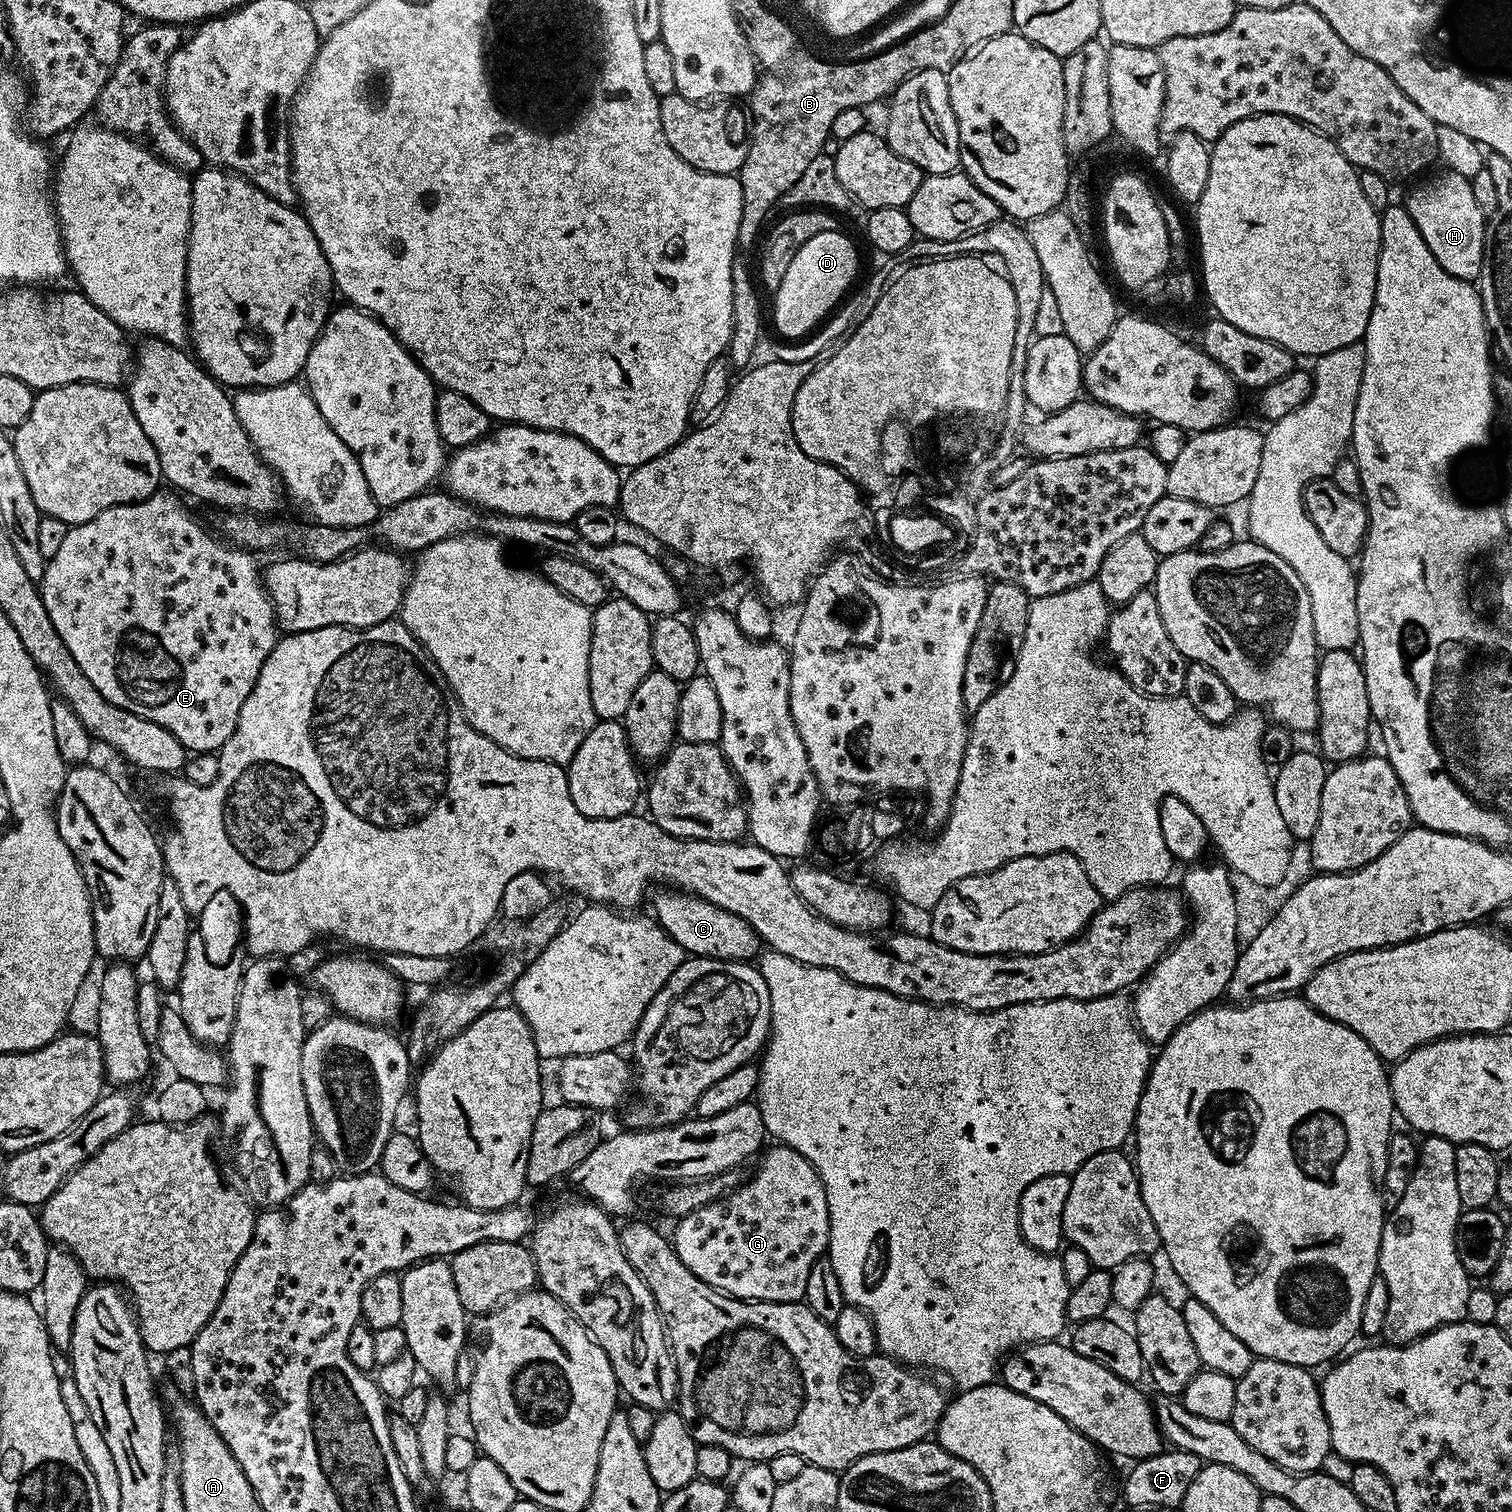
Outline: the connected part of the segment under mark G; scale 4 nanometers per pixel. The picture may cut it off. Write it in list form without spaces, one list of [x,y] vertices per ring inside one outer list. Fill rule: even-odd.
[[[787,1146],[772,1147],[776,1148],[770,1149],[771,1147],[769,1147],[767,1151],[759,1157],[759,1160],[761,1160],[760,1165],[756,1168],[756,1172],[754,1168],[754,1171],[740,1187],[728,1193],[728,1195],[724,1196],[721,1200],[710,1202],[690,1214],[679,1217],[679,1219],[675,1221],[676,1229],[670,1232],[670,1239],[674,1250],[678,1254],[678,1258],[682,1258],[682,1263],[686,1265],[686,1270],[690,1270],[690,1274],[702,1278],[702,1282],[706,1282],[712,1288],[717,1288],[719,1292],[724,1292],[728,1296],[733,1296],[739,1300],[765,1300],[771,1304],[795,1304],[804,1299],[804,1295],[806,1294],[806,1282],[809,1281],[810,1270],[812,1270],[814,1264],[827,1253],[828,1235],[830,1234],[830,1214],[828,1213],[828,1203],[826,1202],[826,1190],[822,1186],[820,1176],[814,1170],[812,1163],[802,1154],[798,1154],[798,1150]]]

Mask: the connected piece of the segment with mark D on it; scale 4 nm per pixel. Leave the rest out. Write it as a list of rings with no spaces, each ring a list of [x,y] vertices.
[[[839,230],[817,234],[814,238],[806,241],[789,258],[789,265],[786,272],[782,274],[781,284],[774,291],[776,301],[772,304],[772,320],[776,323],[776,328],[782,335],[794,336],[790,338],[807,337],[845,299],[846,293],[844,294],[844,291],[851,286],[852,279],[855,278],[856,271],[860,268],[860,256],[856,253],[855,242],[844,232],[844,230]]]

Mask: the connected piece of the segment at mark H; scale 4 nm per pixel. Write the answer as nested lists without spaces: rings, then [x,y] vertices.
[[[1451,170],[1445,172],[1412,189],[1404,207],[1439,265],[1455,277],[1475,281],[1484,261],[1484,236],[1488,231],[1486,217],[1476,204],[1470,178]]]

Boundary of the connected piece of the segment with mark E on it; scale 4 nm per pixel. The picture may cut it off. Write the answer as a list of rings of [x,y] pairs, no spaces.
[[[157,491],[156,495],[137,504],[115,504],[110,510],[102,510],[102,514],[90,518],[90,522],[69,527],[58,554],[47,561],[45,576],[38,587],[46,614],[50,614],[54,630],[58,630],[58,638],[66,642],[66,650],[74,654],[74,662],[78,662],[82,674],[94,682],[102,698],[114,702],[114,706],[122,706],[122,710],[130,710],[150,722],[158,722],[158,726],[166,726],[166,730],[170,730],[170,734],[174,734],[174,738],[178,738],[178,742],[182,742],[189,753],[216,752],[234,734],[238,726],[238,714],[250,690],[254,690],[266,658],[274,650],[278,639],[276,614],[273,612],[273,601],[262,583],[261,569],[256,569],[257,557],[243,548],[233,546],[215,531],[207,532],[188,513],[187,506],[183,504],[185,501],[179,495],[164,491]]]

